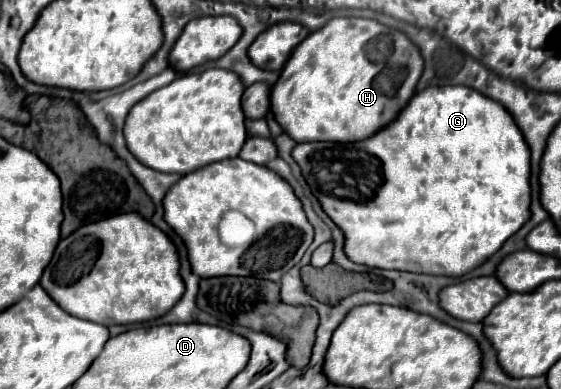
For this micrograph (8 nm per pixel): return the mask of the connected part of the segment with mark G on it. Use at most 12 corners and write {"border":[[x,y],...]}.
{"border":[[502,103],[292,151],[354,263],[462,277],[530,219]]}

